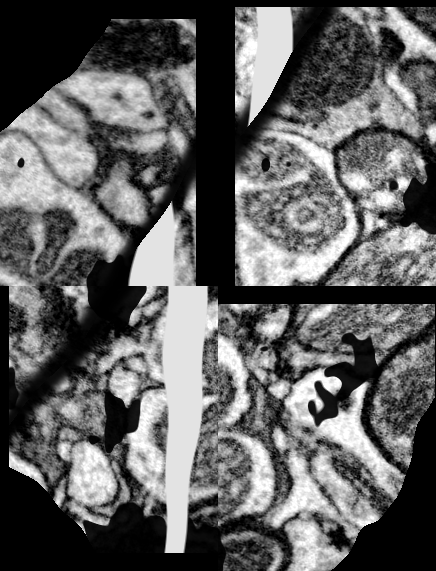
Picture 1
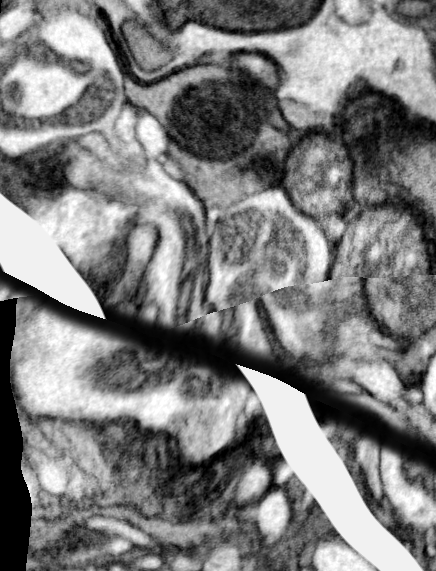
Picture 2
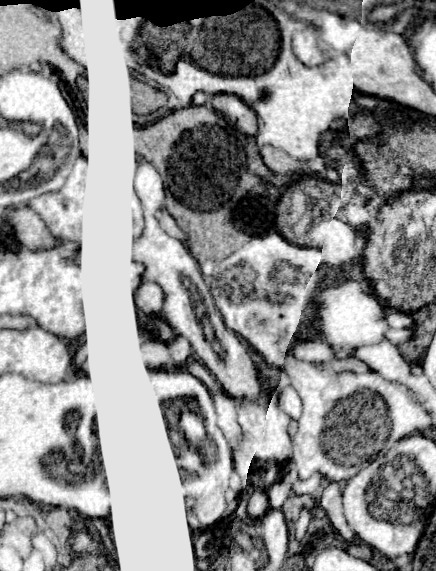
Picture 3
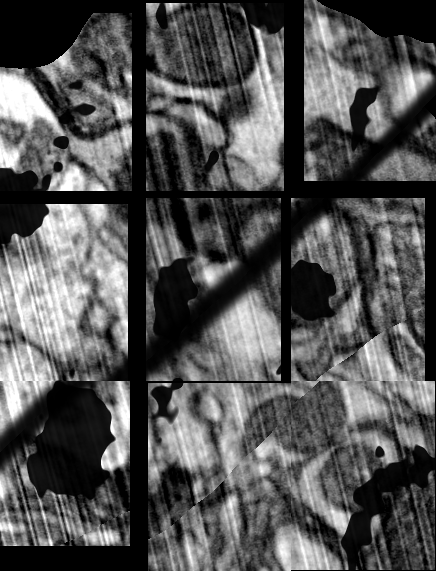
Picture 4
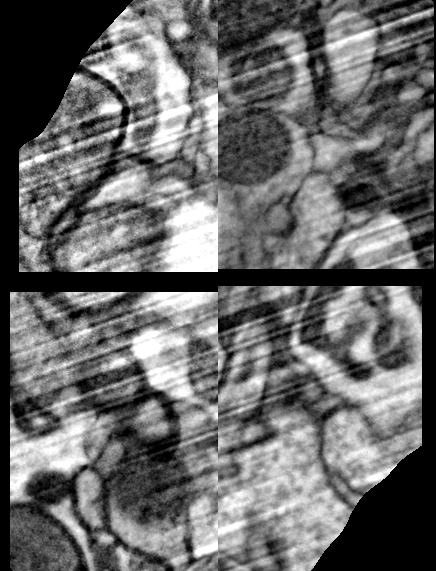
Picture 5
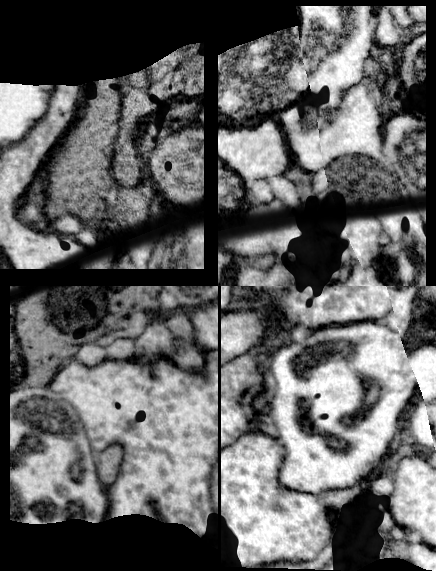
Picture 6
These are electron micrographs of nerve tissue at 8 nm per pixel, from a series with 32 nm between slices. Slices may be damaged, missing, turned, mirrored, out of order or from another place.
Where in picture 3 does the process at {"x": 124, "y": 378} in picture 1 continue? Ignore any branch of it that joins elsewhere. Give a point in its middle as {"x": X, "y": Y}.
{"x": 332, "y": 501}

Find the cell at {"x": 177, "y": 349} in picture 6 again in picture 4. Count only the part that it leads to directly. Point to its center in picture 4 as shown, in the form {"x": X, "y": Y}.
{"x": 101, "y": 318}

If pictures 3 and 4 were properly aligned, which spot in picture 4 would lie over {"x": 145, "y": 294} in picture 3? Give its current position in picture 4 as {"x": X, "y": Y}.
{"x": 91, "y": 318}

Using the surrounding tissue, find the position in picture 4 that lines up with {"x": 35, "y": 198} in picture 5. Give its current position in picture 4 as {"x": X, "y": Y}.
{"x": 406, "y": 253}

